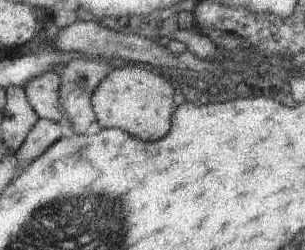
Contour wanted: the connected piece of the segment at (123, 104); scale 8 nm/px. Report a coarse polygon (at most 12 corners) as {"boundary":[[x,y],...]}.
{"boundary":[[115,67],[92,97],[98,129],[145,141],[171,131],[173,85]]}

